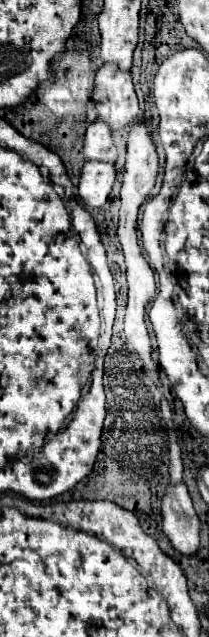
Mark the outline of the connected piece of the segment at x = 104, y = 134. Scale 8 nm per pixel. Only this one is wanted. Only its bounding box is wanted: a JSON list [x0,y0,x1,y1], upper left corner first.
[83,118,117,164]

